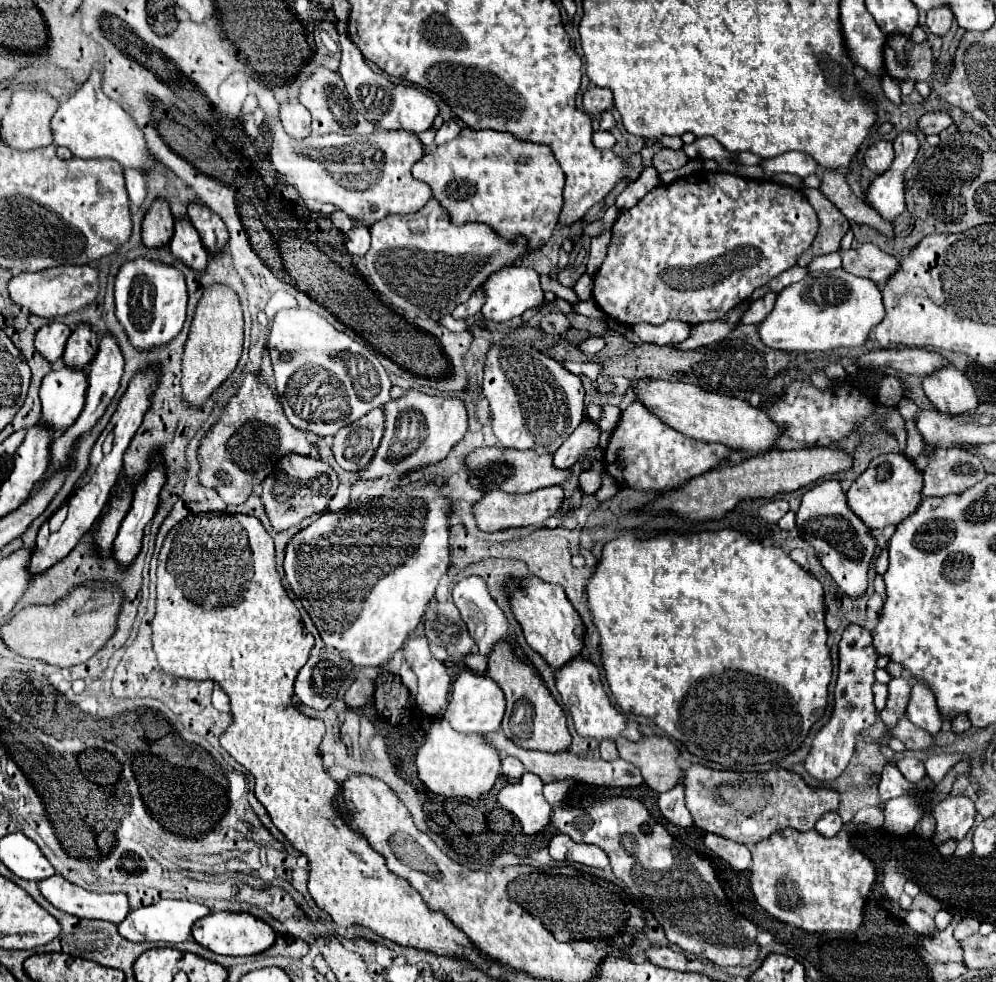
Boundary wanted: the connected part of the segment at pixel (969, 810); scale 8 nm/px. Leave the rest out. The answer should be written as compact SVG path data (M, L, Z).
M947 797L939 805L935 805L933 815L937 821L933 843L939 847L949 839L953 841L965 839L965 835L973 827L977 811L973 801L967 797Z

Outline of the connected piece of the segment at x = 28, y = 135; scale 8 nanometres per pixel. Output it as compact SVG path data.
M31 89L31 91L15 91L11 97L11 103L7 107L7 113L1 121L1 137L7 145L15 149L37 149L53 143L51 137L51 117L55 115L59 107L59 101L51 97L47 91Z

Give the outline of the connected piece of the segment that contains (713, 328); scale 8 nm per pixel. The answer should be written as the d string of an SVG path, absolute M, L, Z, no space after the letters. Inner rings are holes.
M749 303L737 305L731 313L727 313L727 317L723 317L723 321L705 321L703 325L691 325L689 337L675 347L677 349L699 349L699 347L725 339L739 325L739 317L743 315L743 311L747 307L749 307Z

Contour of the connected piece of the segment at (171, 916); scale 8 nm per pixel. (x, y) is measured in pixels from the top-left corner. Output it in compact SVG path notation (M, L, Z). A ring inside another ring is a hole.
M161 899L153 905L139 907L131 911L119 925L119 935L129 941L165 941L165 943L181 943L191 937L191 927L197 919L209 915L209 909L195 901L171 901Z

